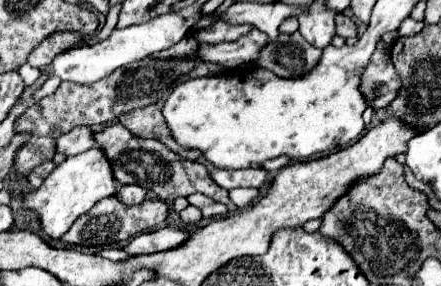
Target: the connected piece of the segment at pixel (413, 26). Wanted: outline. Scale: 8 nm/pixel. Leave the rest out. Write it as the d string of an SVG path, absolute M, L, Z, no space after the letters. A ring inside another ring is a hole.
M407 17L397 31L400 37L409 37L421 32L423 27L424 23L422 21L415 21L411 17Z

